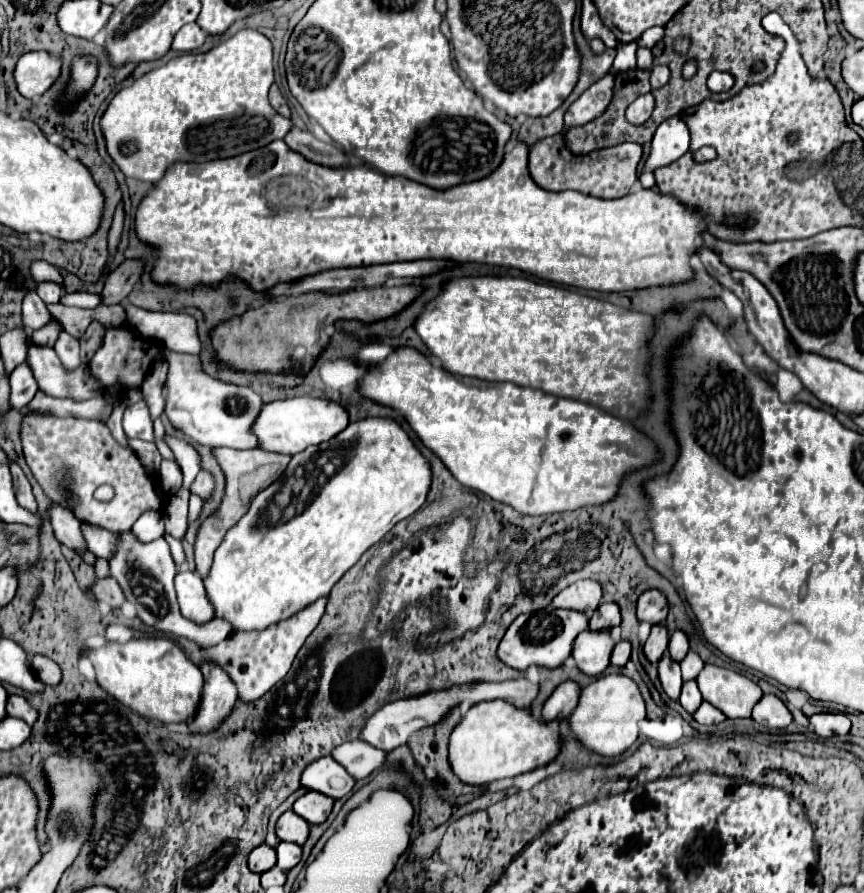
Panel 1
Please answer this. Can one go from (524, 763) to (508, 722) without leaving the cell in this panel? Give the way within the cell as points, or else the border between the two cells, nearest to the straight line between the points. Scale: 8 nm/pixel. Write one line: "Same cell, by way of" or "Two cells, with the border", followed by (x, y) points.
Same cell, by way of (532, 741)

